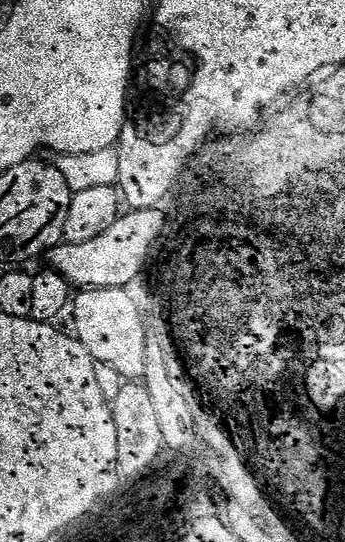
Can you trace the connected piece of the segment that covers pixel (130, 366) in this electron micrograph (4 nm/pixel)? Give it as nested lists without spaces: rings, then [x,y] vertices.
[[[68,281],[61,288],[61,296],[54,308],[55,322],[64,331],[72,331],[73,336],[81,343],[87,345],[90,357],[95,361],[104,353],[110,353],[114,349],[114,343],[120,343],[120,355],[109,357],[109,363],[122,375],[121,378],[134,381],[141,378],[145,369],[145,335],[143,329],[137,323],[137,317],[132,308],[131,299],[126,297],[123,288],[106,283],[82,283]]]

